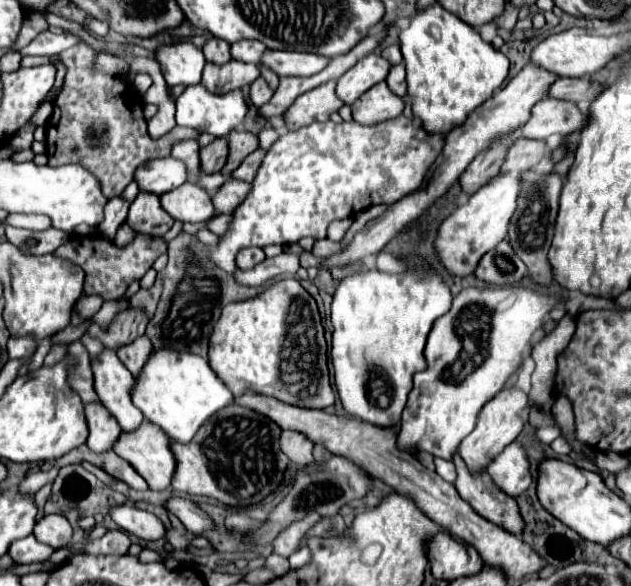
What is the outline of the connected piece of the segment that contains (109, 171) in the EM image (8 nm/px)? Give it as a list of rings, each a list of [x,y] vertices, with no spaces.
[[[84,43],[60,53],[68,73],[64,77],[64,89],[54,101],[54,113],[48,119],[46,155],[48,165],[52,167],[62,163],[86,163],[86,167],[94,169],[94,175],[98,175],[104,195],[112,199],[126,189],[140,165],[152,159],[168,157],[174,141],[188,137],[196,139],[198,131],[174,127],[164,137],[152,139],[146,131],[146,119],[142,113],[144,101],[140,93],[122,77],[94,73],[94,57],[96,53]]]

